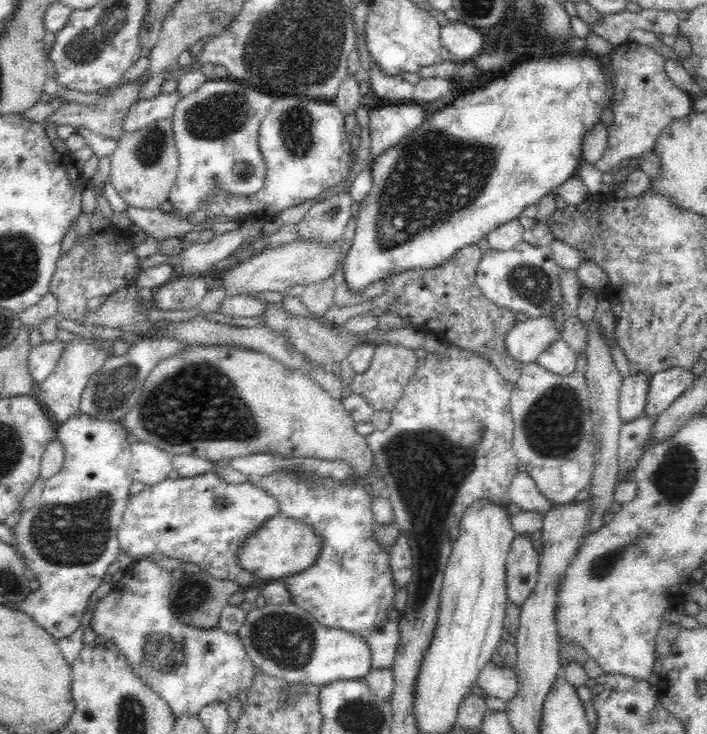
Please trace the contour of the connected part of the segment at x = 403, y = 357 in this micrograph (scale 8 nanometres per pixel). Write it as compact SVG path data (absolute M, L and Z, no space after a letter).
M382 344L375 348L370 367L362 372L362 375L356 374L351 385L351 392L368 397L373 411L386 409L386 411L391 412L396 401L400 398L404 386L412 380L414 370L418 366L418 358L414 353L415 350L403 348L399 345Z

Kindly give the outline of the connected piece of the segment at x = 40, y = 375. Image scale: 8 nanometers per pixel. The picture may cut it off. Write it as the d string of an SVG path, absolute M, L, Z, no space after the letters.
M60 338L52 340L52 342L42 342L40 346L32 348L28 355L28 367L32 379L36 385L42 384L44 380L54 371L58 365L60 356L65 352L65 348L69 343L62 342Z

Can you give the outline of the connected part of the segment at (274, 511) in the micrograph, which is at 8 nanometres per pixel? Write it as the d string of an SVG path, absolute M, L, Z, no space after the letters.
M208 471L198 476L162 479L157 483L146 485L143 490L131 495L123 512L123 521L118 527L117 537L120 550L132 556L133 560L148 559L151 554L164 553L180 562L198 564L201 571L213 578L236 582L243 588L251 588L257 575L250 572L238 561L238 550L248 540L248 536L256 534L256 530L278 515L278 501L262 488L252 485L250 481L228 483L215 471Z

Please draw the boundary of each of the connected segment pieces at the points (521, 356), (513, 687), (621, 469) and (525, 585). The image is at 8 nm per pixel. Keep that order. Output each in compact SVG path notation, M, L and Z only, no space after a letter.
M546 316L528 318L523 322L519 319L506 336L508 353L523 364L536 362L540 354L561 338L555 324L555 318Z
M490 660L482 670L479 670L476 688L481 689L488 696L508 702L518 690L516 671L508 667L500 667Z
M640 415L622 423L619 428L618 474L617 479L632 474L642 456L644 445L650 438L652 418Z
M515 533L506 562L506 594L520 605L532 594L538 583L541 552L532 545L532 533Z

